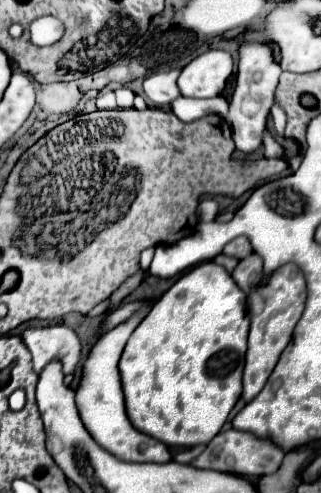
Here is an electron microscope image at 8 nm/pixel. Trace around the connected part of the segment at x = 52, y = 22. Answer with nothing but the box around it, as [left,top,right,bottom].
[30,16,63,46]

